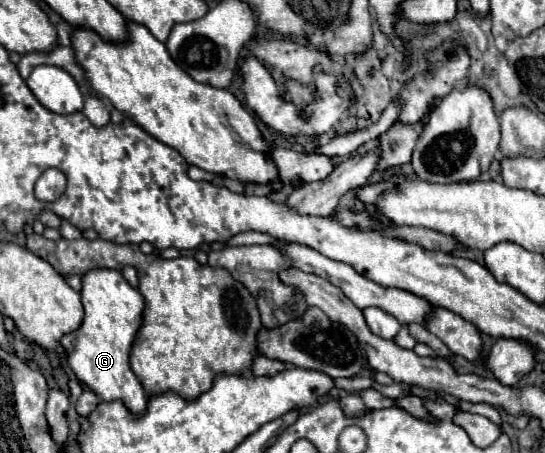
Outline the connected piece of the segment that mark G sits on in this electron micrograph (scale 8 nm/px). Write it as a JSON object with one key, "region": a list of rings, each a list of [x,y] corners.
{"region":[[[90,269],[82,275],[82,305],[84,319],[72,333],[62,335],[60,343],[66,351],[68,367],[88,385],[100,399],[120,399],[140,413],[146,405],[146,393],[140,383],[132,383],[132,369],[128,365],[128,349],[132,347],[132,333],[140,327],[140,313],[144,311],[144,297],[138,289],[132,289],[124,275],[116,269]]]}

